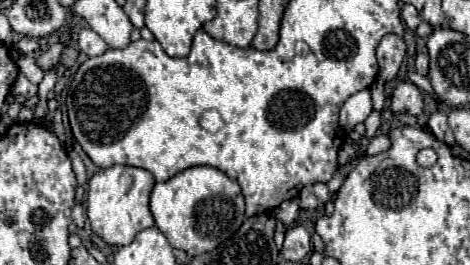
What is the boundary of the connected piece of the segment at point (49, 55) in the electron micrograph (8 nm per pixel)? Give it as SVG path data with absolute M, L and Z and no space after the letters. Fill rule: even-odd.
M55 43L55 45L51 45L47 51L41 53L41 57L37 59L37 63L39 63L43 69L55 67L55 65L59 63L59 57L61 57L63 47L65 47L65 43Z

